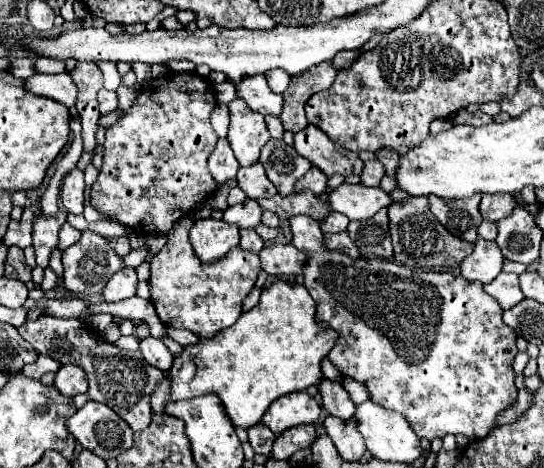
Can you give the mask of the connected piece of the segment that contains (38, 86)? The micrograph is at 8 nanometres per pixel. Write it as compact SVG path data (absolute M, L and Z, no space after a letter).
M68 72L62 74L36 74L26 80L26 90L38 96L48 96L52 100L62 102L64 106L72 108L76 104L78 86L74 84Z

